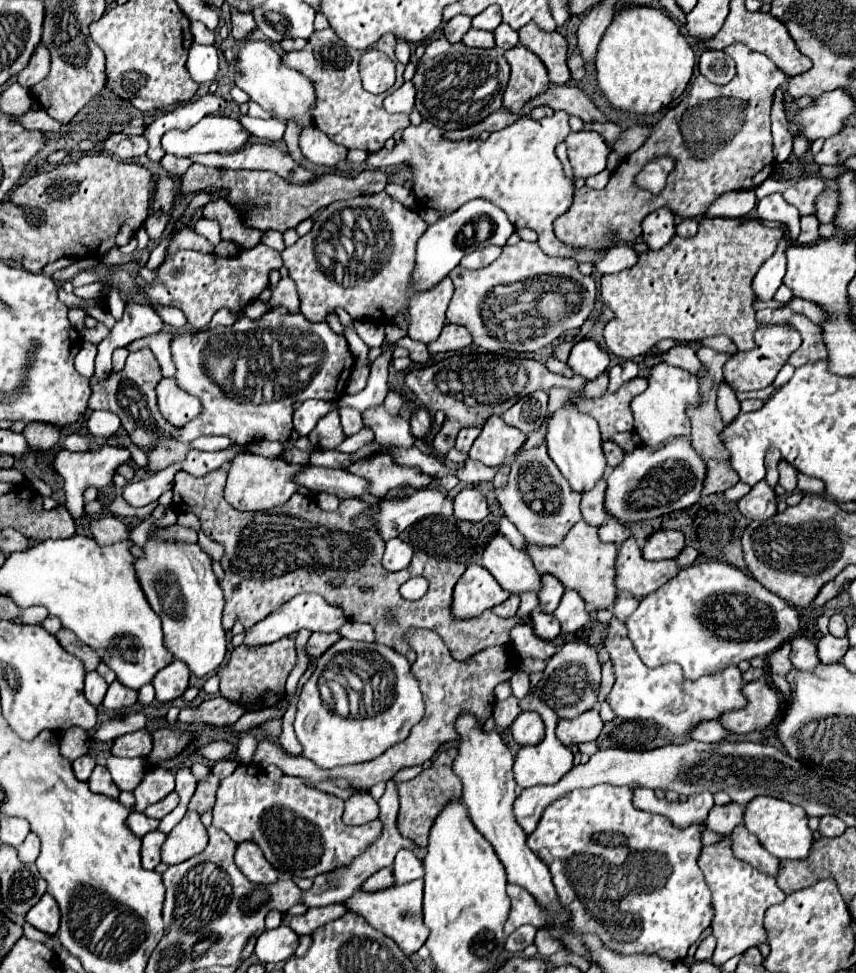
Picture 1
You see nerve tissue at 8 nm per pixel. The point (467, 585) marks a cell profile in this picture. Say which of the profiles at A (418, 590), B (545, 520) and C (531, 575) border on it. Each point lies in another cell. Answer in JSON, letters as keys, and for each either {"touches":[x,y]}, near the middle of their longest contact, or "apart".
{"A":"apart","B":"apart","C":{"touches":[495,579]}}

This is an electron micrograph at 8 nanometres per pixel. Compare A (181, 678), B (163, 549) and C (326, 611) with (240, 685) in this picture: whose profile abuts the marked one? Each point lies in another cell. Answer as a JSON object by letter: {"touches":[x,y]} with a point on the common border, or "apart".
{"A":"apart","B":{"touches":[220,665]},"C":{"touches":[265,644]}}

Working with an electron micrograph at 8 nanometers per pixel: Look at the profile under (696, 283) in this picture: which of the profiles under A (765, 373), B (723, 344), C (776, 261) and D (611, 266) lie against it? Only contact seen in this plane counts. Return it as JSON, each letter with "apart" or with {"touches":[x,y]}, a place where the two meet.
{"A":{"touches":[754,342]},"B":{"touches":[721,334]},"C":{"touches":[762,264]},"D":{"touches":[623,269]}}

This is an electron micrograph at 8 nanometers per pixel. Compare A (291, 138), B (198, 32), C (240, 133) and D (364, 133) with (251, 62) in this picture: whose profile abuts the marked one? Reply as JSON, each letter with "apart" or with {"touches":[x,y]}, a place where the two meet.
{"A":{"touches":[293,121]},"B":"apart","C":"apart","D":{"touches":[308,80]}}

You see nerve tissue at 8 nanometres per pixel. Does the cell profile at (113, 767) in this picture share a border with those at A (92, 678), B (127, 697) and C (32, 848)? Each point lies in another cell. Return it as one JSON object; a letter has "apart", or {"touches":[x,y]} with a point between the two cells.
{"A":"apart","B":"apart","C":"apart"}

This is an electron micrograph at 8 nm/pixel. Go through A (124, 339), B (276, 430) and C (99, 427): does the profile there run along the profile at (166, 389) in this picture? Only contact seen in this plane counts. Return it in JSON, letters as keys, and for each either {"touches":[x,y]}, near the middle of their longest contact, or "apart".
{"A":"apart","B":{"touches":[190,394]},"C":"apart"}

